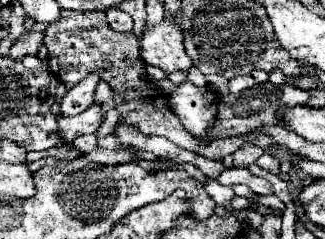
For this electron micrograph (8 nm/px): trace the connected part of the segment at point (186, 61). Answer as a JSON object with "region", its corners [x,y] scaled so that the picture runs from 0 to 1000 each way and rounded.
{"region":[[[505,79],[480,121],[443,121],[431,238],[505,305],[585,297],[591,280],[591,247],[560,188],[554,113],[535,105],[529,79]]]}

